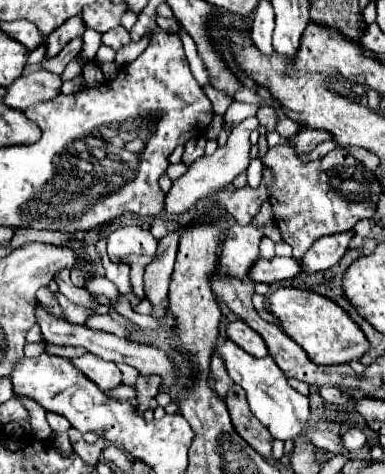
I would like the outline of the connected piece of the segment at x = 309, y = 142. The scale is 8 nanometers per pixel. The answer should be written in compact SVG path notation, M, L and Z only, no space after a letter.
M300 129L298 137L290 137L290 141L286 141L290 147L294 147L296 155L306 155L310 153L318 143L322 143L324 139L332 139L330 133L318 131L318 129Z

